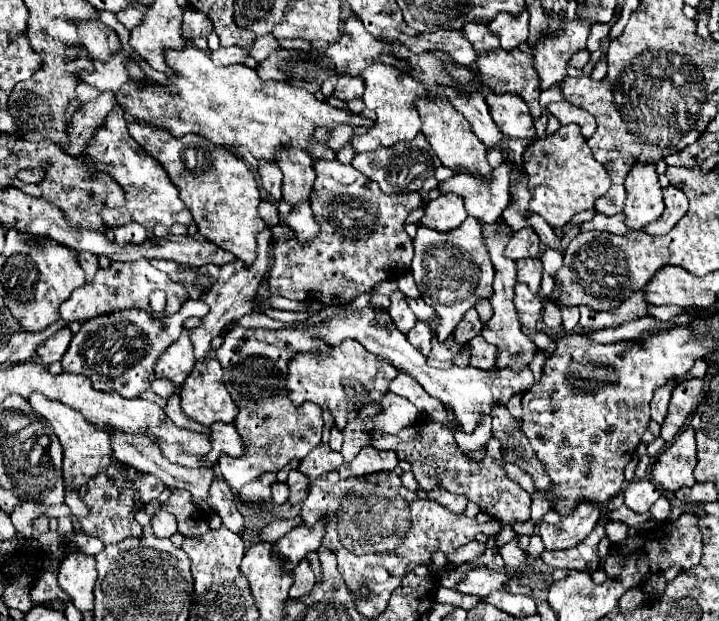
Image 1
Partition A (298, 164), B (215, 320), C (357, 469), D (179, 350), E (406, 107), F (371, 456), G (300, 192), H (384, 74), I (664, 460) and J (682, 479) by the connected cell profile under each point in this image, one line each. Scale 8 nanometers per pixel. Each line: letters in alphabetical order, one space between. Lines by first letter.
A G
B
C F
D
E H
I J

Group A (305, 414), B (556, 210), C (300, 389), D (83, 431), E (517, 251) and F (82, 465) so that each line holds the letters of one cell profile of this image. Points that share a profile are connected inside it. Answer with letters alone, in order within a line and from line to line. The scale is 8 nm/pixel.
A
B
C
D F
E

